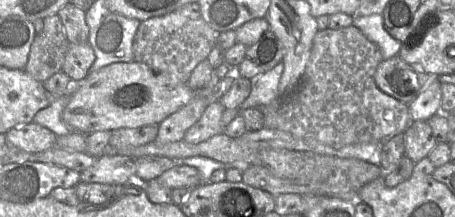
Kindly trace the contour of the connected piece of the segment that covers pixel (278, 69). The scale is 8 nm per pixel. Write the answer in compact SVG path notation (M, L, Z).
M279 62L271 70L251 78L251 91L238 108L239 112L252 107L265 107L279 101L278 84L284 69Z

